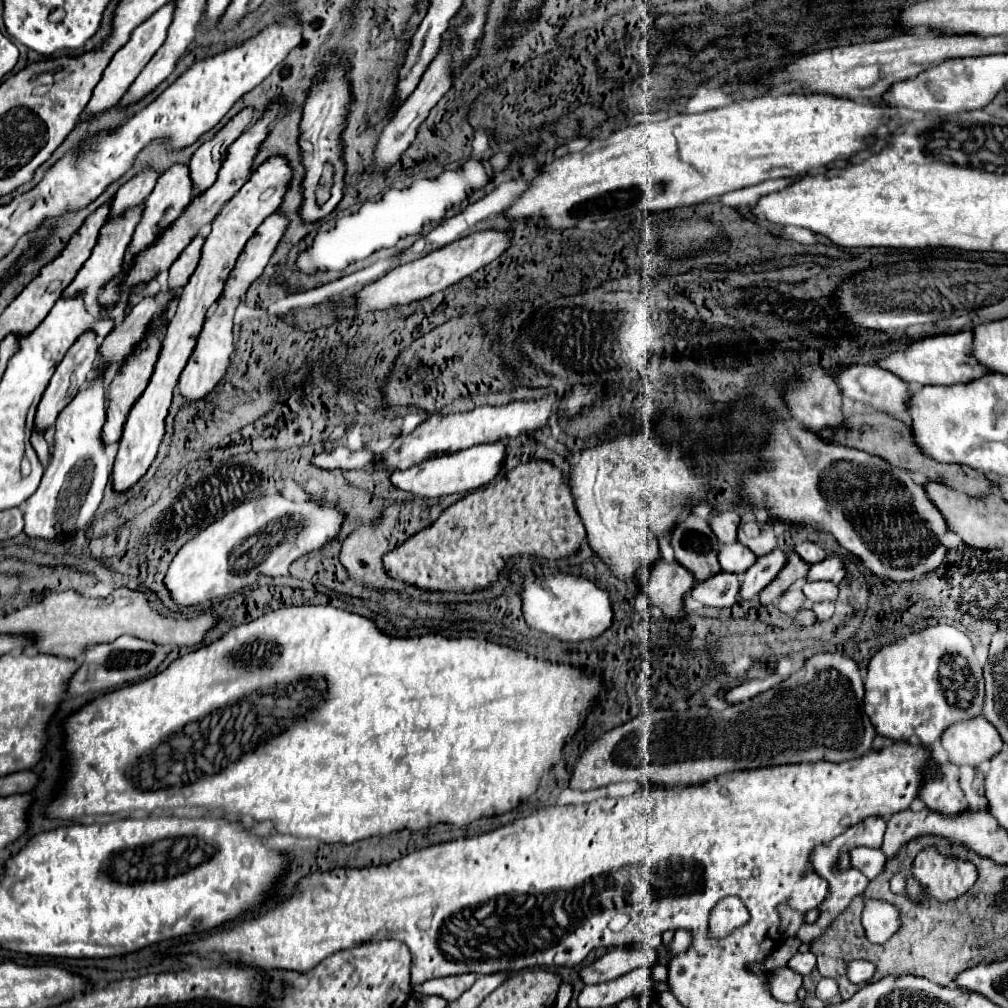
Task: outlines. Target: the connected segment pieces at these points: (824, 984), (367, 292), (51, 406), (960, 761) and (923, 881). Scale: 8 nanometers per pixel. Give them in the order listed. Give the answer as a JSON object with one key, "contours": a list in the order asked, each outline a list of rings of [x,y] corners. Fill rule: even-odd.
{"contours":[[[[823,977],[816,988],[816,996],[823,1002],[828,1002],[838,994],[838,984],[835,979]]],[[[499,229],[475,231],[459,241],[453,241],[447,247],[441,247],[441,249],[417,259],[417,261],[405,263],[405,265],[389,271],[381,279],[377,279],[375,283],[363,287],[363,291],[357,295],[357,305],[353,305],[353,307],[357,311],[361,309],[361,305],[365,305],[367,309],[389,309],[393,305],[405,305],[405,303],[429,297],[437,291],[443,291],[447,287],[451,287],[453,283],[459,283],[467,275],[475,273],[477,269],[489,265],[497,257],[501,257],[511,247],[511,237],[513,237],[511,231],[499,231]]],[[[87,329],[85,333],[81,333],[77,337],[77,341],[69,347],[67,355],[63,357],[63,361],[57,365],[57,371],[55,375],[51,377],[45,393],[43,393],[43,399],[39,403],[39,409],[37,409],[37,417],[35,417],[35,425],[37,427],[53,427],[55,425],[55,419],[61,411],[61,407],[65,407],[65,403],[69,403],[69,399],[73,399],[73,395],[79,391],[79,387],[85,383],[85,379],[89,377],[89,371],[93,371],[93,363],[97,359],[97,353],[99,353],[99,345],[97,345],[97,333],[93,329]]],[[[983,717],[955,723],[941,737],[941,745],[947,751],[949,761],[959,767],[981,767],[1003,749],[1001,735]]],[[[933,847],[923,849],[915,857],[911,875],[937,903],[949,903],[965,895],[977,879],[977,871],[971,863],[943,857]]]]}

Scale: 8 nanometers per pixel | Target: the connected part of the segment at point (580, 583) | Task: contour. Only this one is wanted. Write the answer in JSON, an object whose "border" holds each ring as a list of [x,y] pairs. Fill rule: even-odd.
{"border":[[[551,573],[543,579],[523,583],[519,597],[529,627],[555,635],[561,641],[583,641],[597,637],[611,625],[613,619],[607,591],[599,589],[589,579],[573,573]]]}

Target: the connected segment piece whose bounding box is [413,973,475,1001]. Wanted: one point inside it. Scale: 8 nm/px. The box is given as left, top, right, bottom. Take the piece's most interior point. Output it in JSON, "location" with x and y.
{"location":[449,988]}

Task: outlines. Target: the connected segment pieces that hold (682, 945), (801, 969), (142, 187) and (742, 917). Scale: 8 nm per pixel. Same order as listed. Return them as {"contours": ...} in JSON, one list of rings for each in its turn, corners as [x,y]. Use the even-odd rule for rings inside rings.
{"contours":[[[[675,931],[675,935],[673,935],[671,943],[667,945],[669,957],[675,957],[675,955],[679,955],[679,953],[687,951],[689,943],[691,943],[691,939],[689,939],[689,933],[687,933],[687,931]]],[[[809,951],[809,953],[797,953],[789,959],[789,967],[801,975],[807,975],[815,969],[815,955]]],[[[143,171],[141,175],[137,175],[129,183],[125,183],[117,191],[115,199],[111,201],[109,219],[117,219],[117,217],[125,215],[131,207],[141,205],[149,197],[149,193],[153,191],[155,183],[157,183],[157,173],[153,173],[153,171]]],[[[725,897],[713,909],[713,917],[709,917],[709,929],[713,931],[713,935],[721,937],[745,923],[747,919],[749,915],[745,911],[745,905],[737,897]]]]}

